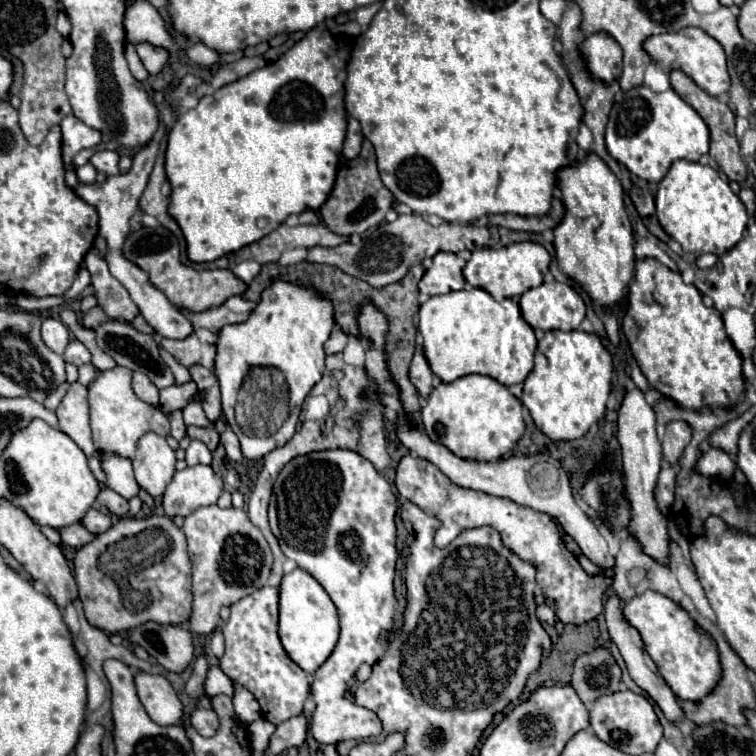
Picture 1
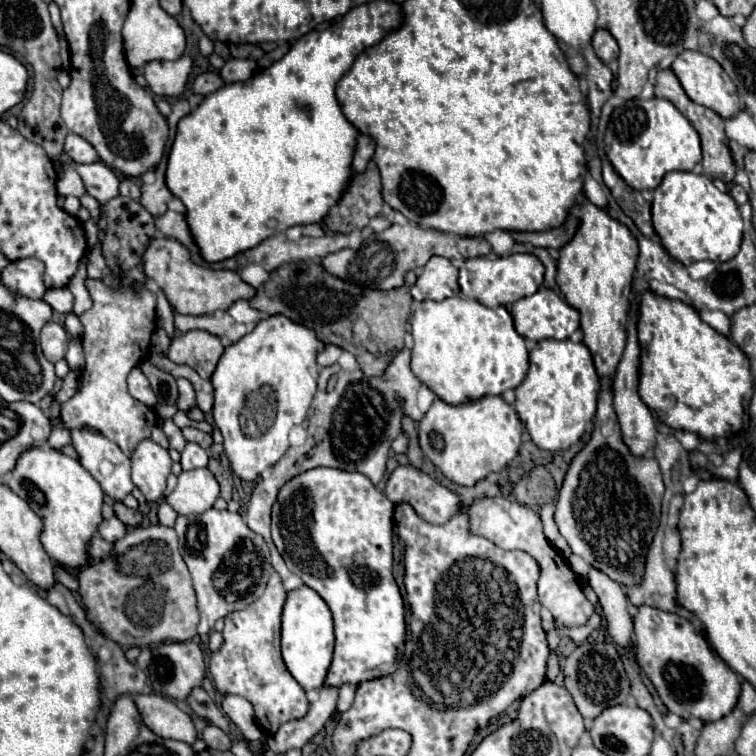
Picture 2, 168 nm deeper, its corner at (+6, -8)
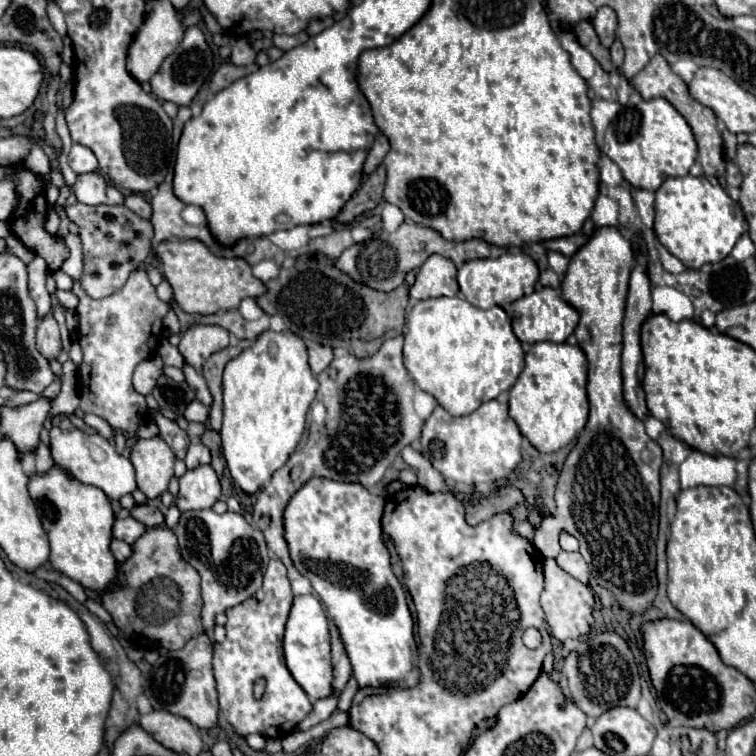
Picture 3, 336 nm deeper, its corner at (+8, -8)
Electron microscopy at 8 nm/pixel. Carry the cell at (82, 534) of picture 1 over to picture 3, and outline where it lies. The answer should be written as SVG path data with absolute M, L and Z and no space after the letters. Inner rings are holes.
M112 540L112 544L110 544L110 548L112 548L112 554L114 554L114 558L118 560L118 564L122 564L122 562L126 562L130 556L132 556L132 546L130 544L126 544L126 542L122 542L122 540Z

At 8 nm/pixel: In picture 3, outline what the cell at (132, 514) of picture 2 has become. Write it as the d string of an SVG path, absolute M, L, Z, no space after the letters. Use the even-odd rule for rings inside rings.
M142 504L142 506L134 506L132 508L132 516L136 520L140 520L146 528L154 528L154 526L162 526L164 524L164 514L154 508L154 506L148 506L148 504Z

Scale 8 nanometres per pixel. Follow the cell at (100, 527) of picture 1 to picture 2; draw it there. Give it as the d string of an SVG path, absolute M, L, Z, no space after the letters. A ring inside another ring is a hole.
M110 518L110 520L100 522L98 534L100 534L106 542L116 542L118 538L122 538L122 536L126 534L126 526L124 526L118 518Z

